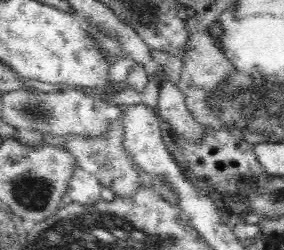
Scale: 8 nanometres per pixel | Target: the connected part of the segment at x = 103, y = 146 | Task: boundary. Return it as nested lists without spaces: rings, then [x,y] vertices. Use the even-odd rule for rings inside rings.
[[[118,118],[110,124],[106,138],[82,138],[81,136],[66,136],[66,148],[75,156],[76,164],[91,172],[100,181],[102,187],[110,187],[118,196],[132,196],[136,194],[141,180],[139,172],[123,147],[124,127]]]

